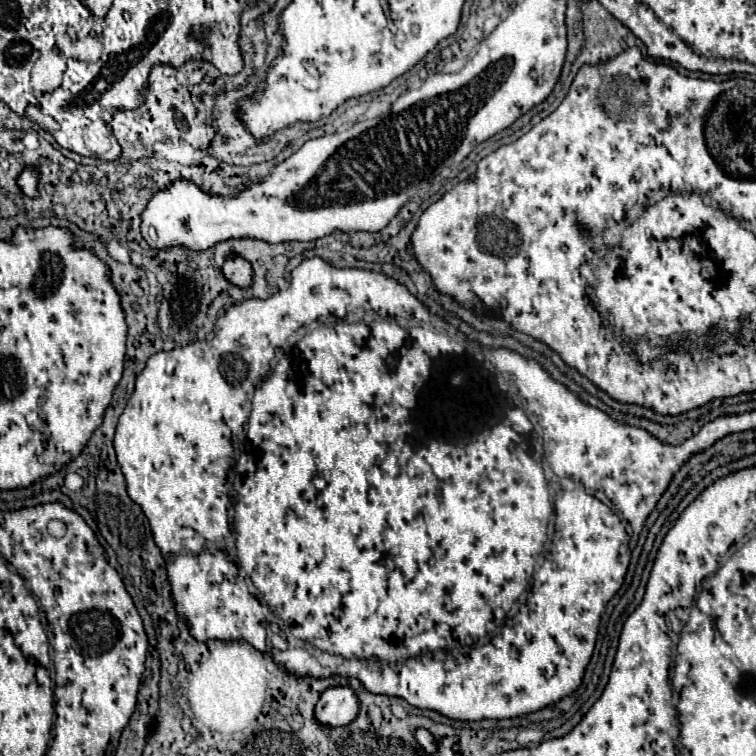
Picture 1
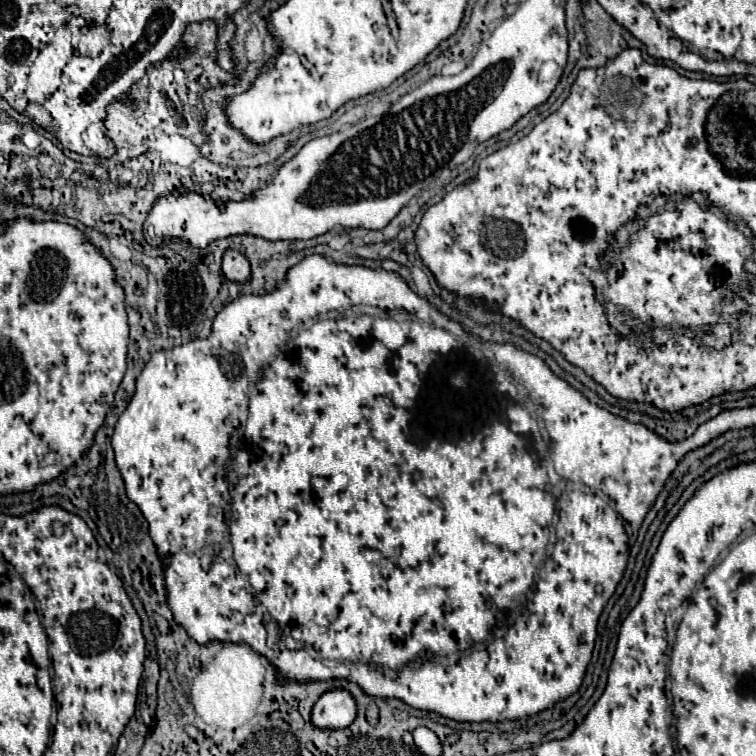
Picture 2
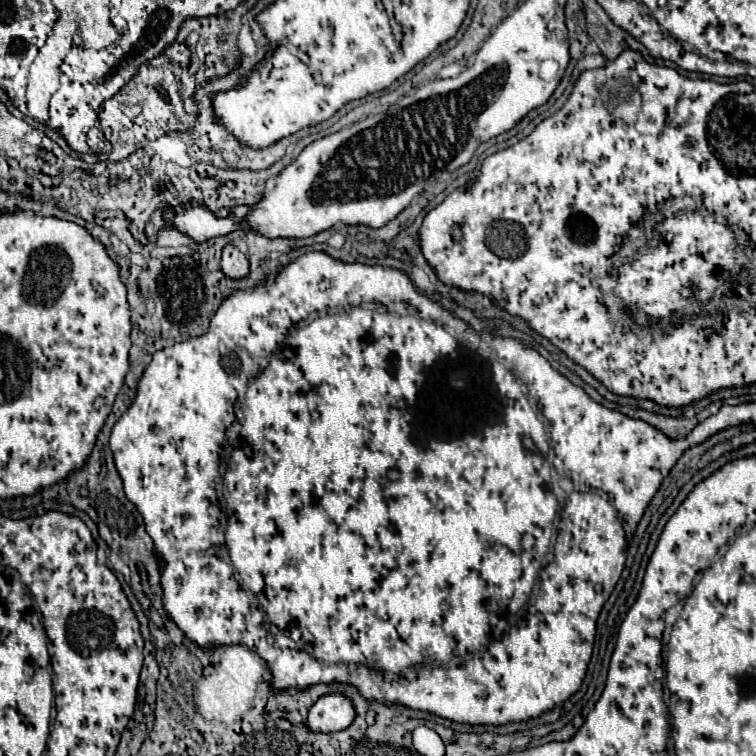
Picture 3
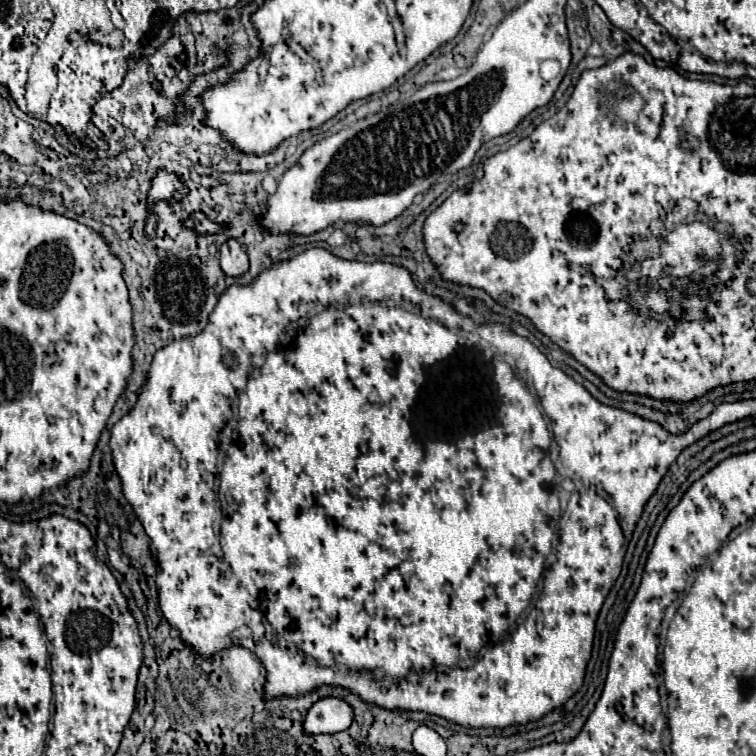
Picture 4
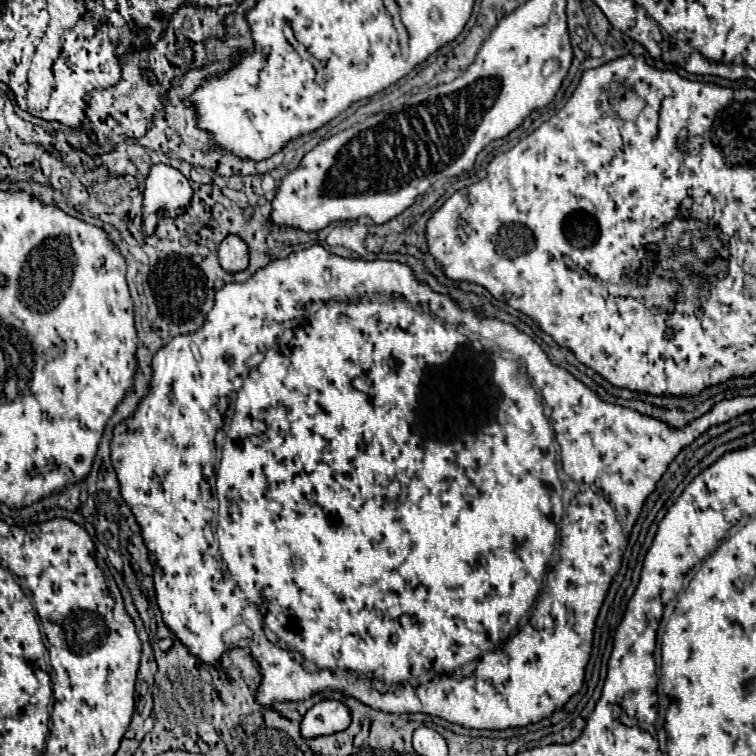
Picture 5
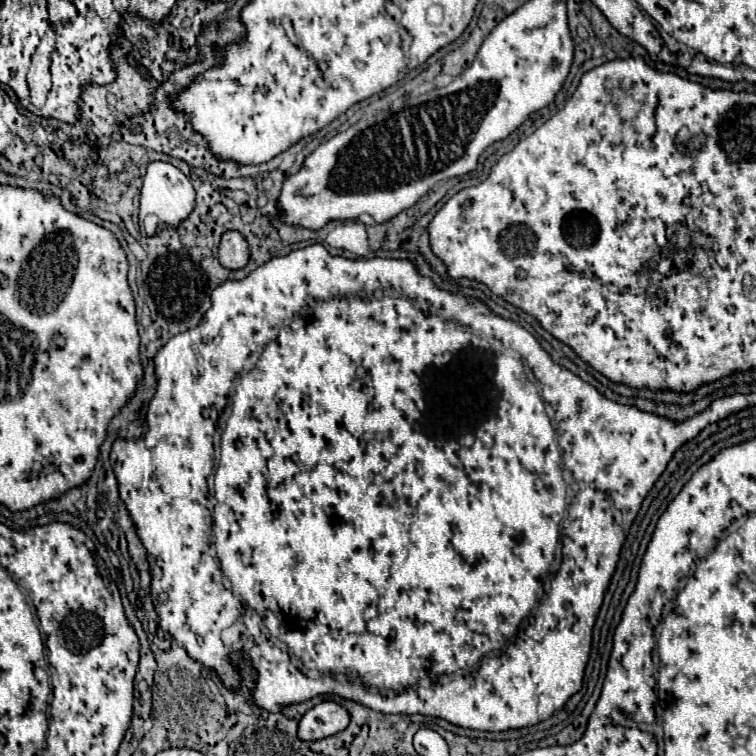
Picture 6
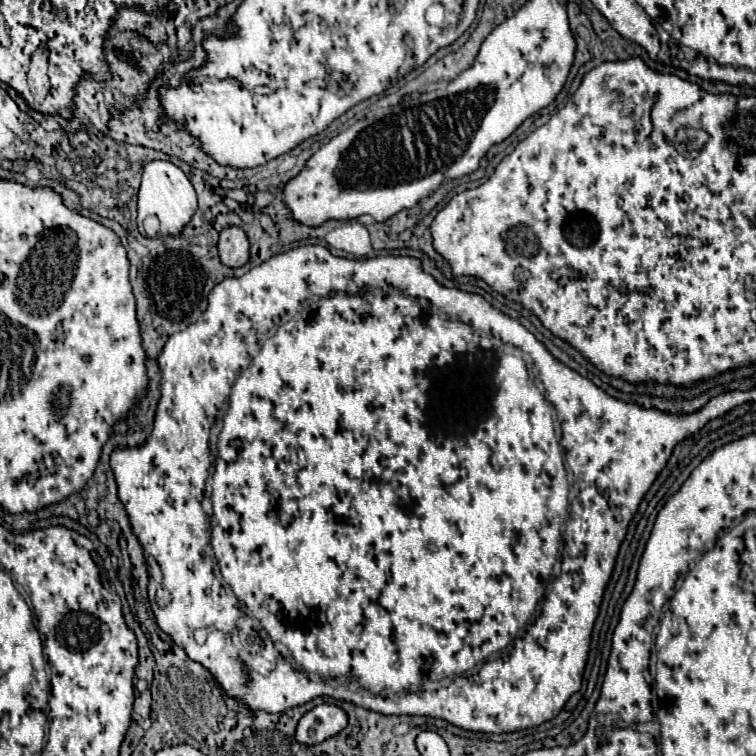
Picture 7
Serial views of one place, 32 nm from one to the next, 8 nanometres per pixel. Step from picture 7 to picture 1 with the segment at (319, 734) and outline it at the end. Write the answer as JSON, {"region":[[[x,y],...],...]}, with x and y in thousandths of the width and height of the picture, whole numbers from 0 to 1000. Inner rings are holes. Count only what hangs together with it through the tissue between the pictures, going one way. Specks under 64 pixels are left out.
{"region":[[[439,907],[426,915],[418,931],[418,952],[431,960],[463,958],[476,939],[476,926],[463,907]]]}

